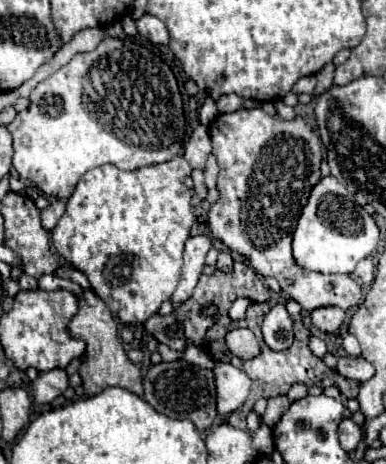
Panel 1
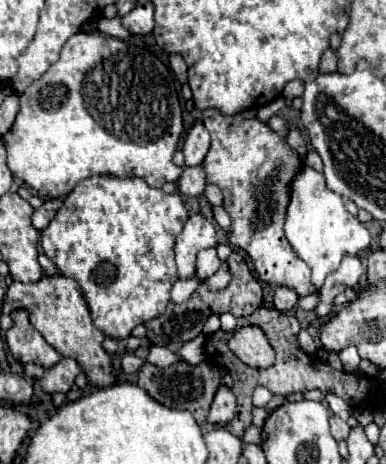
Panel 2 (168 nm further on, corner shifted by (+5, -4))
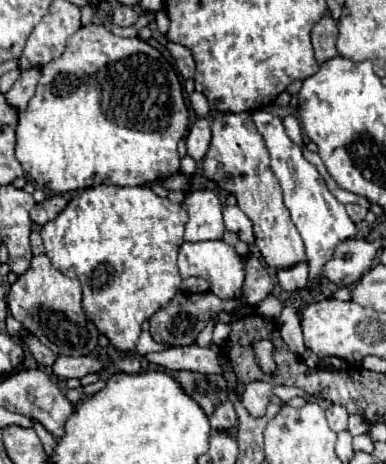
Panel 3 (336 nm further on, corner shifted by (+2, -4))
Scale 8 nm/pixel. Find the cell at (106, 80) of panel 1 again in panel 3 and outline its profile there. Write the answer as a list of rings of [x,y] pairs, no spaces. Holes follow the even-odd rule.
[[[84,25],[66,43],[66,51],[42,67],[34,97],[20,113],[16,157],[38,187],[54,193],[82,191],[102,183],[146,185],[180,171],[176,145],[189,129],[189,111],[174,67],[140,37],[118,37],[104,25]]]

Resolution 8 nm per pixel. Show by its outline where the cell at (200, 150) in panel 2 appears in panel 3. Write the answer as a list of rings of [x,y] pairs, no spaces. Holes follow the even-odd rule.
[[[198,119],[192,127],[190,127],[190,133],[186,137],[186,145],[188,145],[188,155],[196,161],[200,161],[206,151],[208,151],[208,145],[210,145],[210,139],[212,139],[212,133],[210,133],[210,121],[208,119]]]

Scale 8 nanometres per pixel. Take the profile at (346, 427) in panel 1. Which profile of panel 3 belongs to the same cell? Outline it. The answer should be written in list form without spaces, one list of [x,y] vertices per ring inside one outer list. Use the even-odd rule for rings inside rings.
[[[330,405],[326,409],[326,419],[328,419],[330,429],[336,431],[336,433],[340,433],[340,431],[344,431],[348,427],[348,413],[346,413],[346,409],[342,405]]]

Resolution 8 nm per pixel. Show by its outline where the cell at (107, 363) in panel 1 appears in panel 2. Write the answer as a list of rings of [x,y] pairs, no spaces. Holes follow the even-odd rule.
[[[57,275],[57,277],[43,277],[37,283],[19,283],[15,281],[7,291],[7,301],[11,307],[25,307],[31,313],[31,321],[35,329],[45,337],[49,345],[53,345],[63,357],[71,357],[79,363],[83,373],[93,387],[109,387],[115,383],[115,371],[111,353],[103,349],[105,335],[93,325],[85,295],[75,279]]]

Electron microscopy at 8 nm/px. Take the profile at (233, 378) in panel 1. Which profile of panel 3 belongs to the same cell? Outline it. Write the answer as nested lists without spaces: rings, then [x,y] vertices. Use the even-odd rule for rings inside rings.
[[[230,401],[222,403],[214,411],[214,415],[210,415],[210,425],[212,425],[214,431],[228,431],[228,429],[232,429],[236,425],[236,421],[238,421],[238,417],[236,417],[236,411],[234,411]]]

